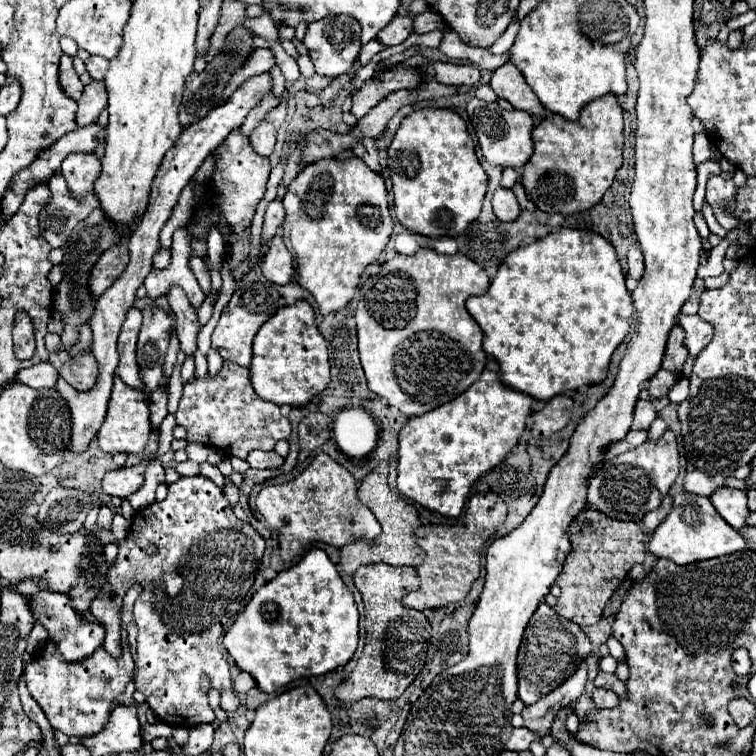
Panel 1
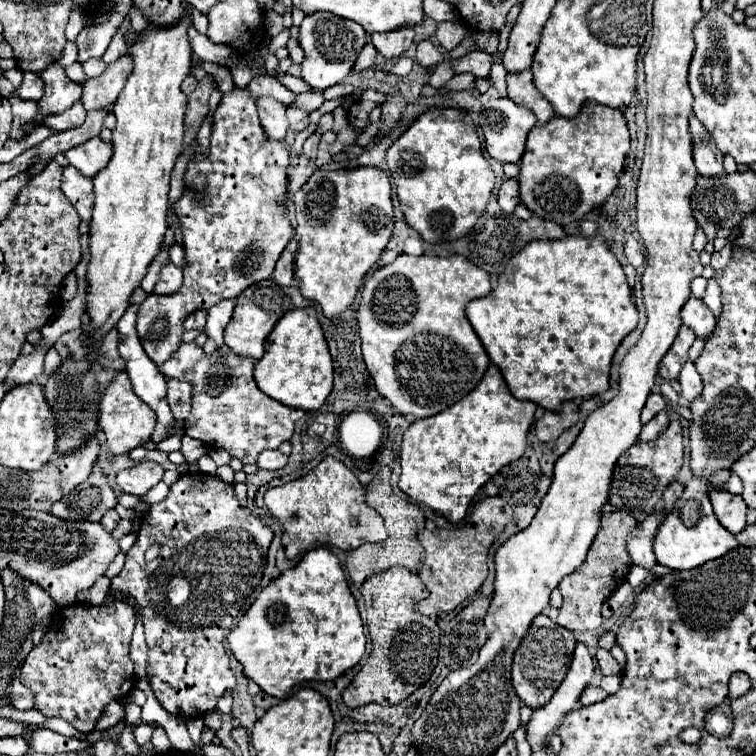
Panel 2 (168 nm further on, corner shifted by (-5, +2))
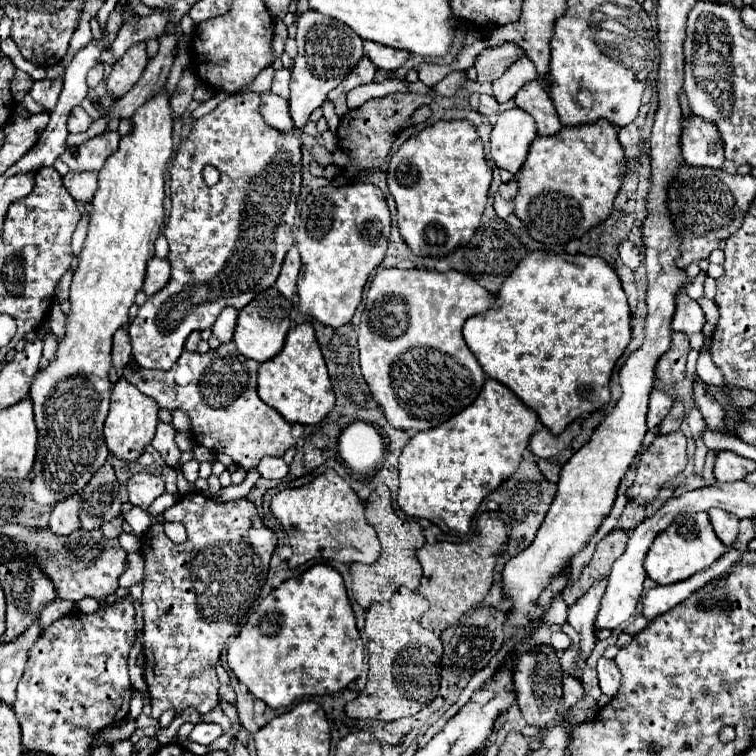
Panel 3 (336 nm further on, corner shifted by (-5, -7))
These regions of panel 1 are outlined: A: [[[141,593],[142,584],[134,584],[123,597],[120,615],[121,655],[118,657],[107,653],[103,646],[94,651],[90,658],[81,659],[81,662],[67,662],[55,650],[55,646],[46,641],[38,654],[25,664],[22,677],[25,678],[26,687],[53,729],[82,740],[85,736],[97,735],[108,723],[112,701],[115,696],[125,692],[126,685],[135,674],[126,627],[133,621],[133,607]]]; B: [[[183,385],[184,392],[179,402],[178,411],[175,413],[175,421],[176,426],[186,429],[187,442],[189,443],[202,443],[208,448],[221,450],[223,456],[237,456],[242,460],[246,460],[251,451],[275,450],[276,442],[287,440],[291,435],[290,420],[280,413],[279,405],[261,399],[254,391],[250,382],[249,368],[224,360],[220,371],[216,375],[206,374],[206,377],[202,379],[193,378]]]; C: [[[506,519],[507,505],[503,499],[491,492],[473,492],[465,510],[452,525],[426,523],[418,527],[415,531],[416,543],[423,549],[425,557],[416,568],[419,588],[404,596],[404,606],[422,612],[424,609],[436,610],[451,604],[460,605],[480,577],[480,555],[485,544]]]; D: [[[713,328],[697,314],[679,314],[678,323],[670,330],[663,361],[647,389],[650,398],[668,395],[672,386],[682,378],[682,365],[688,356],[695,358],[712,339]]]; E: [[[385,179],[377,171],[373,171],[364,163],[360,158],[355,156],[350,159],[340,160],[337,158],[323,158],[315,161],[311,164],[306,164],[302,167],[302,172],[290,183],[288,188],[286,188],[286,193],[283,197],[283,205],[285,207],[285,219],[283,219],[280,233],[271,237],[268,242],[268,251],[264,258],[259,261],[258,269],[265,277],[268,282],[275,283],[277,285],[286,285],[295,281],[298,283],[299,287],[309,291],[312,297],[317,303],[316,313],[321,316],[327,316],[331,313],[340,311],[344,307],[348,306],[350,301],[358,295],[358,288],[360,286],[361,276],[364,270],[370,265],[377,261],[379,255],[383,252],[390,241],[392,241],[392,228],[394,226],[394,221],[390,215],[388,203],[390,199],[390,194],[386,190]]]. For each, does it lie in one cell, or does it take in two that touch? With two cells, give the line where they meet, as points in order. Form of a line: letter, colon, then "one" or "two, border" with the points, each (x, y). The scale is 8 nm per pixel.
A: one
B: one
C: one
D: two, border (678, 322), (684, 333), (683, 342), (689, 355)
E: two, border (280, 232), (282, 242), (293, 258), (293, 280)

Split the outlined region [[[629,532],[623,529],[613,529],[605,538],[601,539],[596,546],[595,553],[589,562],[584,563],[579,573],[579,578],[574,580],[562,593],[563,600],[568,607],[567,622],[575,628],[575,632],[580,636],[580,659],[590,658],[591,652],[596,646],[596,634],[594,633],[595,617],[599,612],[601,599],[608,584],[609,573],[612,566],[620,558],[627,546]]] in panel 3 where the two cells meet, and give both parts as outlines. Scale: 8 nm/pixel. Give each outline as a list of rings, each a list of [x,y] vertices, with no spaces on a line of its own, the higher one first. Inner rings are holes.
[[[613,529],[598,542],[593,557],[582,566],[579,578],[563,590],[562,597],[567,607],[573,606],[596,581],[608,579],[613,564],[625,553],[628,535],[629,532],[623,529]]]
[[[608,579],[596,581],[573,606],[568,607],[566,619],[581,638],[579,658],[582,660],[590,658],[591,652],[596,646],[597,640],[593,627],[607,584]]]

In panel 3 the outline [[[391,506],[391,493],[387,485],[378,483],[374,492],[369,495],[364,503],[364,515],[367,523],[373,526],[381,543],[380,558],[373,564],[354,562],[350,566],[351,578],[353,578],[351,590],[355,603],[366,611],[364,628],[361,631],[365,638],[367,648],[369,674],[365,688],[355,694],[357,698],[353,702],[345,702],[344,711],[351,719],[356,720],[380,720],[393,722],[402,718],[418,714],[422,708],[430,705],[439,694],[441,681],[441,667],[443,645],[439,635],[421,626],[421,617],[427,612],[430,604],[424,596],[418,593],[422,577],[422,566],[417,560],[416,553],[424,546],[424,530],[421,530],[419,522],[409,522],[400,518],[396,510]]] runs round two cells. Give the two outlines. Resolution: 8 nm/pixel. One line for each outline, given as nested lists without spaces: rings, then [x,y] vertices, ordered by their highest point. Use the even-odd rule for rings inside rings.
[[[378,483],[374,492],[364,503],[365,519],[377,532],[382,550],[380,558],[373,564],[354,562],[350,566],[351,578],[353,578],[353,585],[351,586],[353,598],[355,598],[355,603],[363,608],[363,611],[368,610],[374,603],[390,602],[393,594],[401,587],[418,591],[420,585],[422,566],[417,560],[416,553],[426,543],[425,538],[423,538],[424,530],[421,530],[419,522],[409,522],[405,518],[400,518],[393,507],[391,506],[389,487],[382,483]]]
[[[401,587],[390,602],[374,603],[366,610],[361,634],[369,657],[369,679],[353,702],[345,702],[344,711],[349,718],[393,722],[418,714],[435,700],[441,681],[443,645],[439,635],[420,624],[429,606],[418,591]]]

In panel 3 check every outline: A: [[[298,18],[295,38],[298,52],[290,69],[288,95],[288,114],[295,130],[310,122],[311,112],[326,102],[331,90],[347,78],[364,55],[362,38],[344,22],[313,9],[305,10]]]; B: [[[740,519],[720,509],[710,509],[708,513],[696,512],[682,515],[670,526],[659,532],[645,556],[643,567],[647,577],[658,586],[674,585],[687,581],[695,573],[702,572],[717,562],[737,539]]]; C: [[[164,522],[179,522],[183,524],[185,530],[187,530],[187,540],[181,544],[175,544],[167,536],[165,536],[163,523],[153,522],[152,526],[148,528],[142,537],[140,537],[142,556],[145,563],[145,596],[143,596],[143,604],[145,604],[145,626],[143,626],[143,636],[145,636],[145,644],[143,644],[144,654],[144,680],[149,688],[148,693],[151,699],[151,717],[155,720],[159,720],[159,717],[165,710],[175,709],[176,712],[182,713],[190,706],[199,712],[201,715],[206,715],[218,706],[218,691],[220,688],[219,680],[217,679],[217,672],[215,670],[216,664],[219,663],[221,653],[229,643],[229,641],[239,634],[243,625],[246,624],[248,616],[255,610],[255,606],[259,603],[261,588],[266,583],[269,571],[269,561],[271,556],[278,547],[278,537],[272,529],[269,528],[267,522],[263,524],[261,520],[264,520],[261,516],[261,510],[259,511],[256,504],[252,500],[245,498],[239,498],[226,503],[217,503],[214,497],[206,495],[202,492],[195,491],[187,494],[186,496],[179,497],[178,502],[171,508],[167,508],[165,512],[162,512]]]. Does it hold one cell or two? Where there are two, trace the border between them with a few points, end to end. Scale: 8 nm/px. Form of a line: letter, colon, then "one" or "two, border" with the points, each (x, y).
A: one
B: two, border (708, 513), (710, 525), (715, 536), (726, 547)
C: one

